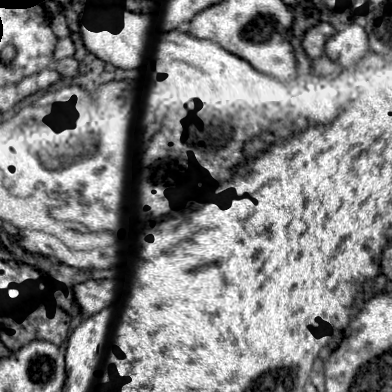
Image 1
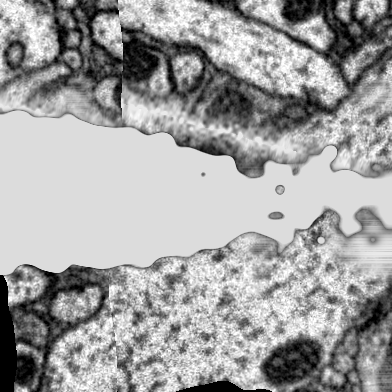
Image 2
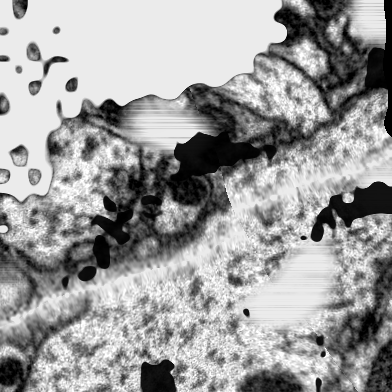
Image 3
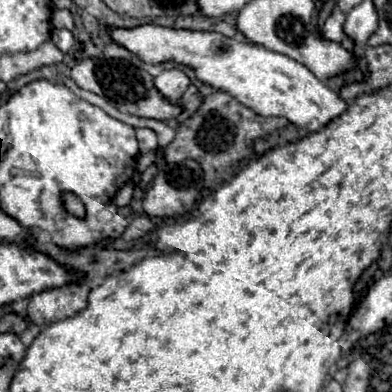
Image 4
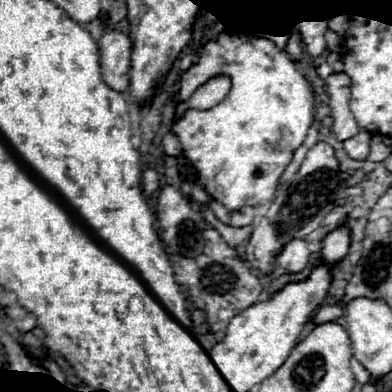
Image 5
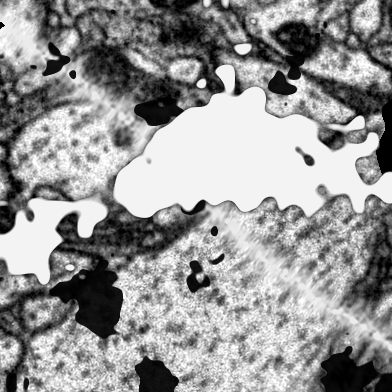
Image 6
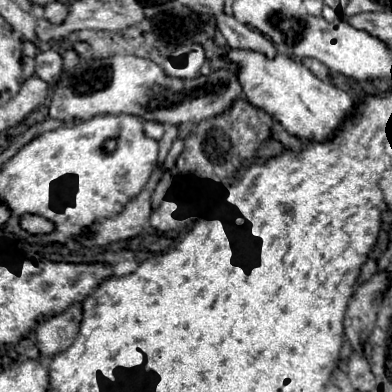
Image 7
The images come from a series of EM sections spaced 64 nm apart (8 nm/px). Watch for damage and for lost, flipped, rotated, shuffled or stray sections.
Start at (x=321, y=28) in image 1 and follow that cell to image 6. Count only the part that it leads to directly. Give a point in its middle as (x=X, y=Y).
(x=338, y=29)

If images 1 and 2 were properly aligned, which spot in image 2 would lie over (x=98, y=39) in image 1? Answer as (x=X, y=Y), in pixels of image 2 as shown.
(x=99, y=37)

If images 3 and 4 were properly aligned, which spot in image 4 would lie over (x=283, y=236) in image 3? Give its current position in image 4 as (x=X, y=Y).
(x=279, y=249)

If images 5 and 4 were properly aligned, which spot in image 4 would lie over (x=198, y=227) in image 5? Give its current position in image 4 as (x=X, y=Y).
(x=171, y=170)

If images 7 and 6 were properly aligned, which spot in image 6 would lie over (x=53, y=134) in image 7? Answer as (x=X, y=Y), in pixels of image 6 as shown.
(x=76, y=106)

